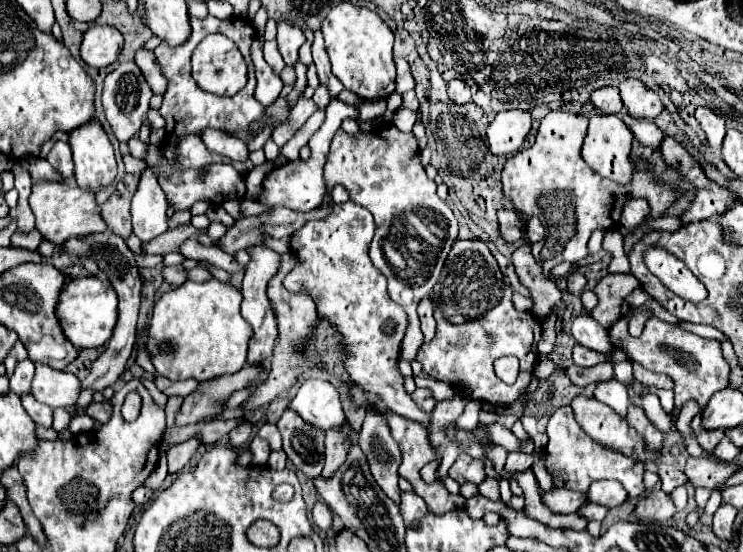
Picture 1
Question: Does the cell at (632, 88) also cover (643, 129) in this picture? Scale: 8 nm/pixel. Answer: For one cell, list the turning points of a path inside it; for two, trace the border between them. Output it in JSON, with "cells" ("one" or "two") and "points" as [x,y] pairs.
{"cells":"two","points":[[625,110],[635,118],[652,119]]}

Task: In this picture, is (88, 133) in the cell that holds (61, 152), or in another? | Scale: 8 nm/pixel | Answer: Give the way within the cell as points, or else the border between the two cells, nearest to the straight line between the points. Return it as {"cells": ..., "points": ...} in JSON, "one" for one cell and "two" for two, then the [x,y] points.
{"cells":"two","points":[[68,142],[71,145],[72,157],[74,160],[73,180]]}

